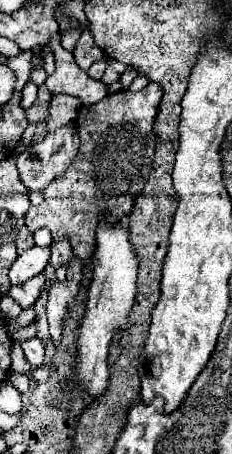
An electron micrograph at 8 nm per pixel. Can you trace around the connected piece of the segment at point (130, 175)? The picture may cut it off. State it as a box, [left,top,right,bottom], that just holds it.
[25,83,161,263]

